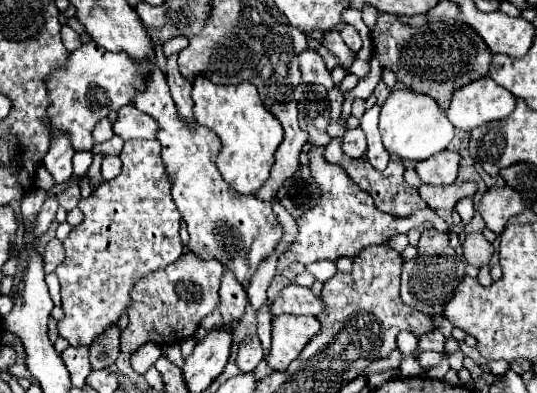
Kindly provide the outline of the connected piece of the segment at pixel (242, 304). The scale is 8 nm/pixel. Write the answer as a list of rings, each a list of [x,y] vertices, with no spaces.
[[[226,271],[222,277],[222,289],[220,289],[220,305],[210,313],[206,319],[202,319],[204,329],[214,329],[224,323],[236,323],[242,319],[244,309],[248,305],[248,295],[244,287],[236,281],[234,273]]]

